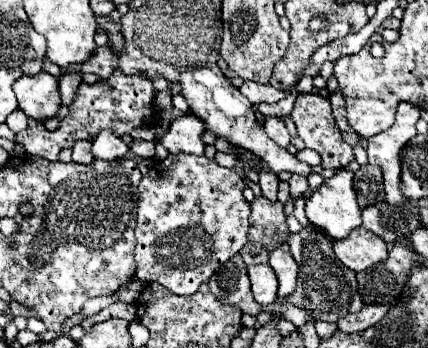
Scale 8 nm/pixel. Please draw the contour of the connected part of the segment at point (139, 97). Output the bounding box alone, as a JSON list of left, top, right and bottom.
[16,72,156,162]

